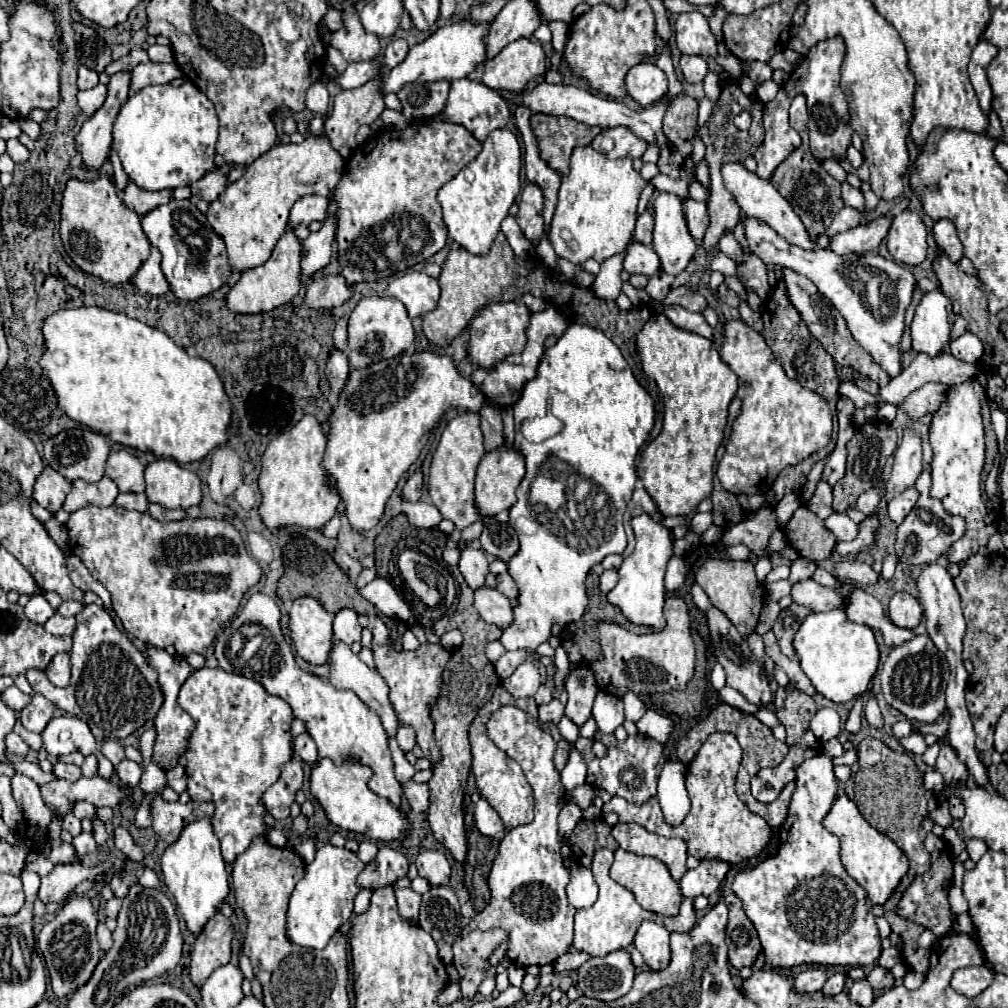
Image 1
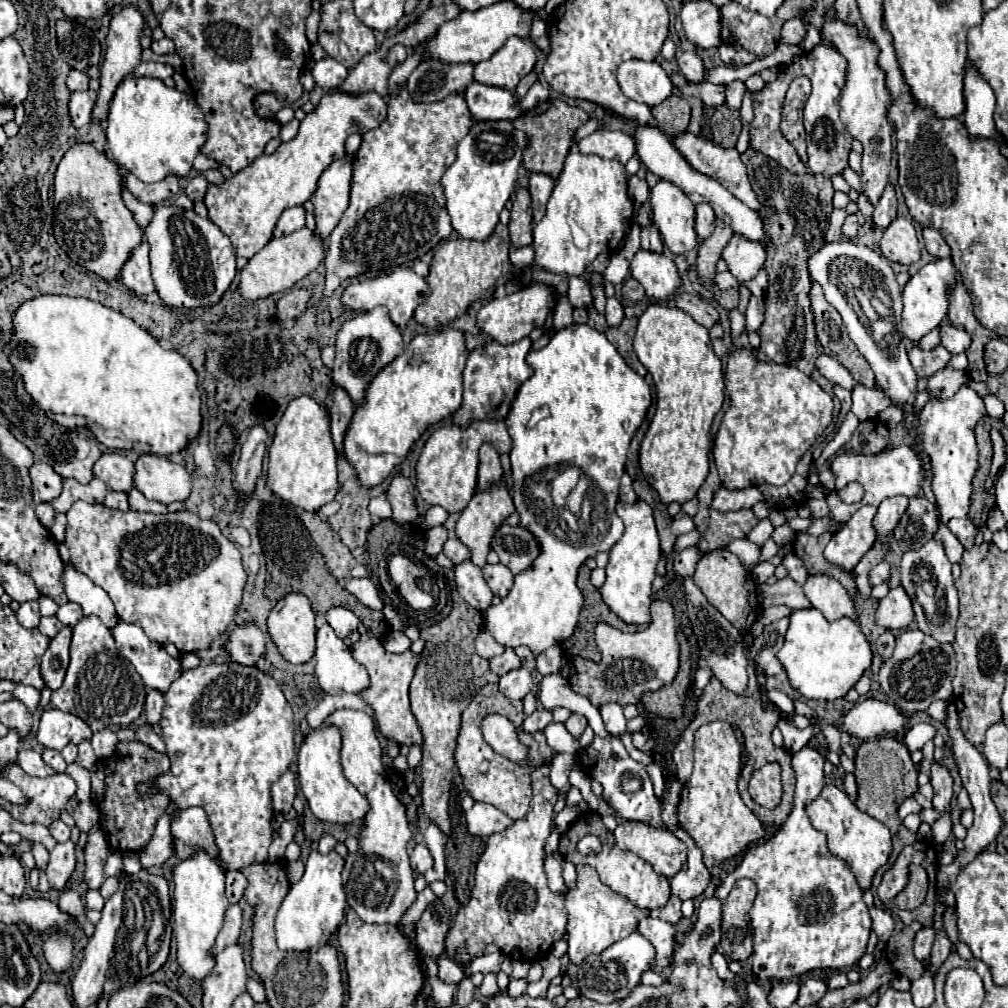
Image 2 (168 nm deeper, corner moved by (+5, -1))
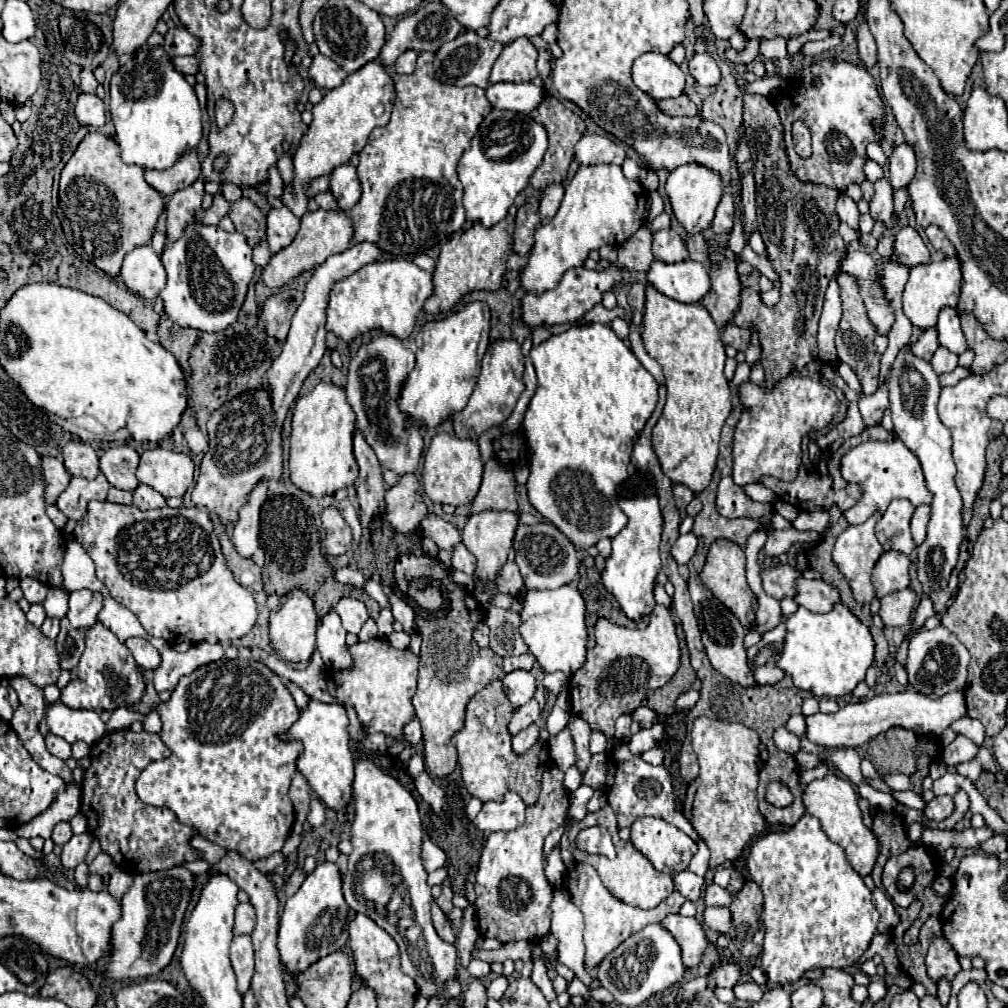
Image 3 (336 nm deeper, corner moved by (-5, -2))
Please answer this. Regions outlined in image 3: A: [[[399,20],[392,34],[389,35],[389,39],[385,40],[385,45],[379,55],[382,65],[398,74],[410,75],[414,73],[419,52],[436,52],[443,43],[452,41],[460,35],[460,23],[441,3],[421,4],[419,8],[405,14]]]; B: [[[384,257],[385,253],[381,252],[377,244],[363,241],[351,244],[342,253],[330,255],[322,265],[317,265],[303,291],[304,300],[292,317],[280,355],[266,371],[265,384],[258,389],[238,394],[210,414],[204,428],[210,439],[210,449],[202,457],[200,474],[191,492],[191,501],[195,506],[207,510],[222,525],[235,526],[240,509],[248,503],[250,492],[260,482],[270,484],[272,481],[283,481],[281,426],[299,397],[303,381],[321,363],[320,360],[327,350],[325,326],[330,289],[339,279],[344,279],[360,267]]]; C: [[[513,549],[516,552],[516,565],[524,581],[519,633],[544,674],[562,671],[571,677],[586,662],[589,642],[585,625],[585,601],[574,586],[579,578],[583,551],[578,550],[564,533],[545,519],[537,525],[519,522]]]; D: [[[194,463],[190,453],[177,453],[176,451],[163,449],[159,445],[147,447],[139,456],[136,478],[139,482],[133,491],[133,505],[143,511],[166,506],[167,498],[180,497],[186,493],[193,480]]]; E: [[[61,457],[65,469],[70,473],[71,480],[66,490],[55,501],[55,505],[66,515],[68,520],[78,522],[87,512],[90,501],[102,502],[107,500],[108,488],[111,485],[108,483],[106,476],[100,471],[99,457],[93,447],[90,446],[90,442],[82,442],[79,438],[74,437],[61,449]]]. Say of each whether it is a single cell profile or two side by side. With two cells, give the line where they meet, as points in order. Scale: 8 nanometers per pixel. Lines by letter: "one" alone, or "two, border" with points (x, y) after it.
A: two, border (419, 51), (405, 50), (395, 60), (391, 66), (392, 68)
B: two, border (265, 383), (270, 389), (275, 421), (280, 426)
C: two, border (573, 585), (568, 583), (557, 588), (528, 589), (523, 592)
D: two, border (139, 484), (151, 486), (166, 498)
E: two, border (101, 472), (90, 479), (83, 476), (71, 476)

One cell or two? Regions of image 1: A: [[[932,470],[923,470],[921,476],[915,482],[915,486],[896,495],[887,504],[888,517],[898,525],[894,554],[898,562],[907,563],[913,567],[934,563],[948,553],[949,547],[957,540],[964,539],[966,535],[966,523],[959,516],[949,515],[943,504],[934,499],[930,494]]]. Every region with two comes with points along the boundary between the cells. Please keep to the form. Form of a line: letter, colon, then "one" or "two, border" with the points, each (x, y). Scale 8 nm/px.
A: two, border (914, 486), (918, 496), (910, 511), (899, 525)

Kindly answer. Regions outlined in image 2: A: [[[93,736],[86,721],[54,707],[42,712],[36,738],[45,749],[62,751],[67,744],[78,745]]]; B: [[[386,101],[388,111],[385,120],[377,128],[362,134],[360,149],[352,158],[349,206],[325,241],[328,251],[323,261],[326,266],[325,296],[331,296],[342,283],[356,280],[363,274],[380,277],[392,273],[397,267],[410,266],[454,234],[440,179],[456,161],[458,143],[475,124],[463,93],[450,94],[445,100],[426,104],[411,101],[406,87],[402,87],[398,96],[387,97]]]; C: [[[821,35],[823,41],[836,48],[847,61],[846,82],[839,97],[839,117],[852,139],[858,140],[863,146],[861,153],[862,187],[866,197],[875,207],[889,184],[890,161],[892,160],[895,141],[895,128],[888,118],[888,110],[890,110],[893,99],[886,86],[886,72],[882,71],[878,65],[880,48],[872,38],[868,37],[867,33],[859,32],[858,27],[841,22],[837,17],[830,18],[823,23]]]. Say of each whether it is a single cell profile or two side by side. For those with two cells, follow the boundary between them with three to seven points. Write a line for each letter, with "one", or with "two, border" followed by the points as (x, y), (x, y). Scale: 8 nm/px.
A: one
B: one
C: one

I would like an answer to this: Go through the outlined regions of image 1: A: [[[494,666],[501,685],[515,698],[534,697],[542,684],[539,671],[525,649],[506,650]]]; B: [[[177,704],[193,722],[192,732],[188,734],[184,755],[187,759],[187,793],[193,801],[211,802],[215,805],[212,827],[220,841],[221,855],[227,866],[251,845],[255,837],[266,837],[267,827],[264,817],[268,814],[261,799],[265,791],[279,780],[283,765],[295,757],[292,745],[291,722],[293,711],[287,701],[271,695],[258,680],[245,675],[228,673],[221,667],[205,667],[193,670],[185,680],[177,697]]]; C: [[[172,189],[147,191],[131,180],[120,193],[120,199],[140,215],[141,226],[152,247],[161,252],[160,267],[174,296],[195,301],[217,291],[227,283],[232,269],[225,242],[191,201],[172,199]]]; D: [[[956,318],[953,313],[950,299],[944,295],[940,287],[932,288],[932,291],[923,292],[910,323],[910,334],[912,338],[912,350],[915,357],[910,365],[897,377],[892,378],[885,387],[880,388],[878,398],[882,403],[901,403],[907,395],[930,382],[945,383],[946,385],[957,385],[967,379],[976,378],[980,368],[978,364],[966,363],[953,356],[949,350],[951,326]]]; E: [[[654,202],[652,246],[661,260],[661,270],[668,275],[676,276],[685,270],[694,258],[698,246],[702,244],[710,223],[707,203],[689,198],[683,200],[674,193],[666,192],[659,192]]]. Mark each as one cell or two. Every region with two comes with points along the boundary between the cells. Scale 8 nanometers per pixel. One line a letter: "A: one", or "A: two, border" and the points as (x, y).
A: two, border (529, 658), (506, 679), (502, 680)
B: one
C: two, border (171, 199), (163, 204), (158, 204), (140, 216)
D: two, border (948, 348), (941, 350), (933, 356), (922, 351), (916, 352)
E: two, border (684, 200), (683, 210), (686, 225), (690, 235), (698, 245)

